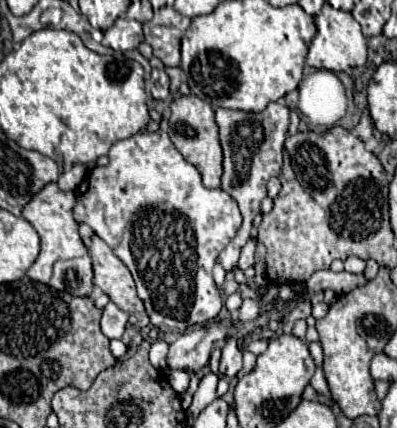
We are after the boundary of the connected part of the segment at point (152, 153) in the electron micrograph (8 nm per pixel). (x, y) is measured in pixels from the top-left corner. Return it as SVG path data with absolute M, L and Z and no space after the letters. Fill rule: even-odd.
M158 130L154 134L148 134L148 132L140 132L136 136L130 136L122 142L116 142L110 152L108 152L108 158L110 162L106 166L96 166L94 170L90 170L86 174L86 178L82 180L82 184L78 186L76 190L76 208L74 208L74 218L76 222L86 222L112 250L114 254L128 266L134 282L136 282L136 290L138 290L138 296L142 298L144 306L146 306L146 312L150 316L150 322L156 326L156 328L164 328L164 330L170 330L170 332L186 332L190 326L194 324L206 324L210 320L214 320L222 308L222 296L212 280L212 268L216 264L216 258L218 254L224 250L224 246L234 238L234 234L238 232L238 226L242 224L242 216L240 216L240 210L238 210L238 204L220 188L206 188L202 186L202 178L198 174L198 170L186 162L182 158L182 154L176 150L176 146L170 142L168 134Z

